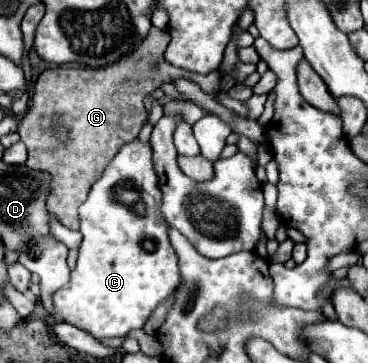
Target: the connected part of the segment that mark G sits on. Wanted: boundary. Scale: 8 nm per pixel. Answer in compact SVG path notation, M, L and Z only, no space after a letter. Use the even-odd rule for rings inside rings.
M152 26L146 42L142 42L130 56L104 66L104 68L50 68L44 70L36 84L34 84L34 96L32 96L32 108L28 108L26 116L20 120L18 134L20 140L28 148L28 166L34 170L44 170L52 176L50 182L50 198L48 198L48 212L56 214L56 218L72 230L78 230L78 206L86 200L86 194L90 192L90 186L102 176L102 170L112 162L114 154L118 154L122 144L132 142L138 138L140 128L144 126L148 112L144 110L144 96L150 94L152 90L160 88L164 82L174 82L178 76L184 76L192 82L196 82L206 94L214 94L220 90L220 74L212 72L208 76L198 76L190 74L186 70L174 68L164 60L164 50L170 44L170 34L168 30ZM54 124L62 124L70 130L70 140L60 142L52 130Z

